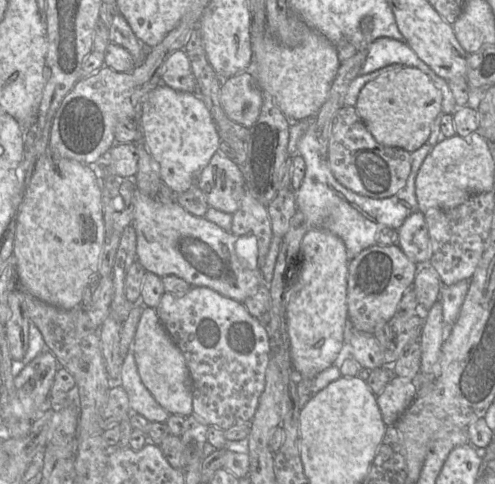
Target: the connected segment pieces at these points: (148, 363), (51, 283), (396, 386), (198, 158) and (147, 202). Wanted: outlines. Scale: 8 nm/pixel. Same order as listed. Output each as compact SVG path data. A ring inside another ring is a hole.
M144 307L138 327L132 342L135 362L139 376L151 395L170 415L180 415L185 418L193 413L192 407L192 380L185 358L178 346L172 340L161 323L156 309Z
M49 148L37 158L31 180L16 213L13 261L22 288L37 299L64 310L81 307L83 291L90 277L99 269L104 228L101 180L86 164L54 156Z
M393 375L382 392L377 395L377 403L386 426L395 426L417 393L417 383Z
M161 83L143 101L138 124L142 141L151 154L162 182L175 194L195 185L199 172L219 151L219 129L203 99L193 93L177 91Z
M136 188L134 218L131 225L136 231L136 260L147 272L161 278L175 275L192 287L208 287L241 303L264 283L262 270L257 266L257 245L248 242L245 248L240 249L248 238L237 238L206 218L190 214L176 201L172 204L163 204ZM242 255L247 260L252 260L251 264Z

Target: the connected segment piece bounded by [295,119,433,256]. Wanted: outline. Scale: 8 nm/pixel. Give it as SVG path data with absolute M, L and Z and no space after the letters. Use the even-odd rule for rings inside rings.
M311 119L298 142L297 153L303 157L306 170L304 179L295 192L297 209L303 213L311 228L324 229L338 236L350 255L356 256L362 250L377 244L380 230L385 227L398 230L408 216L419 211L415 180L424 159L432 148L433 146L425 143L411 153L411 171L406 185L398 193L388 198L371 198L347 189L336 180L330 170L328 158L320 155L314 119Z

